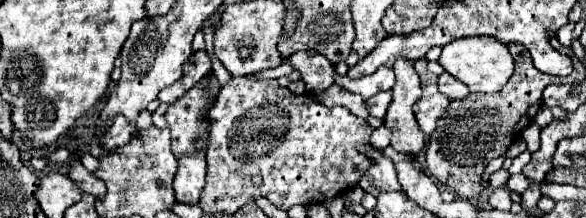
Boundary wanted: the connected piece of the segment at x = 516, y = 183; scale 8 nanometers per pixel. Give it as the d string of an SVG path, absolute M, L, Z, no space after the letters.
M513 174L513 176L509 176L509 180L507 180L507 188L511 190L511 192L523 192L523 190L527 190L527 186L529 186L529 180L523 176L523 174Z

